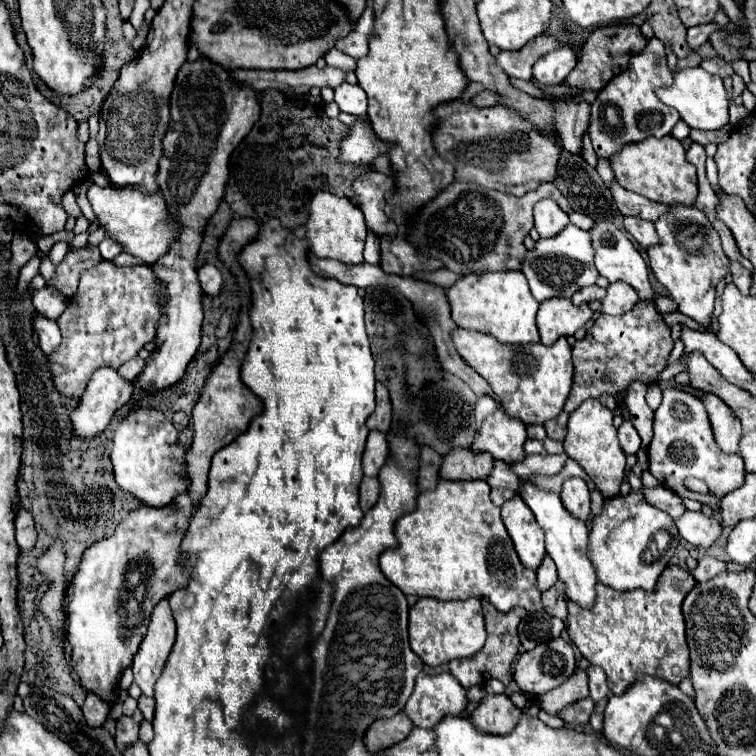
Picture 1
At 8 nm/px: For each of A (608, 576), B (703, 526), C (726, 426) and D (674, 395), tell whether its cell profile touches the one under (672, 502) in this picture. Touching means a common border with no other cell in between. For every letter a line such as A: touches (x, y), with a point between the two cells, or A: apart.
A: touches (655, 506)
B: touches (681, 514)
C: apart
D: touches (671, 491)

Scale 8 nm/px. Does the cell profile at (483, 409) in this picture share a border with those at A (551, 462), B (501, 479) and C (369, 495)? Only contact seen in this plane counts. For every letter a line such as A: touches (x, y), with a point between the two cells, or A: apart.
A: touches (518, 460)
B: touches (502, 461)
C: apart

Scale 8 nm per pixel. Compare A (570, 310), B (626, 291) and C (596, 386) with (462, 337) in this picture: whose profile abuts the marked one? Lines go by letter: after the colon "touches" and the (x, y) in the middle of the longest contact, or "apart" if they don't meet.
A: touches (552, 343)
B: apart
C: touches (571, 387)

